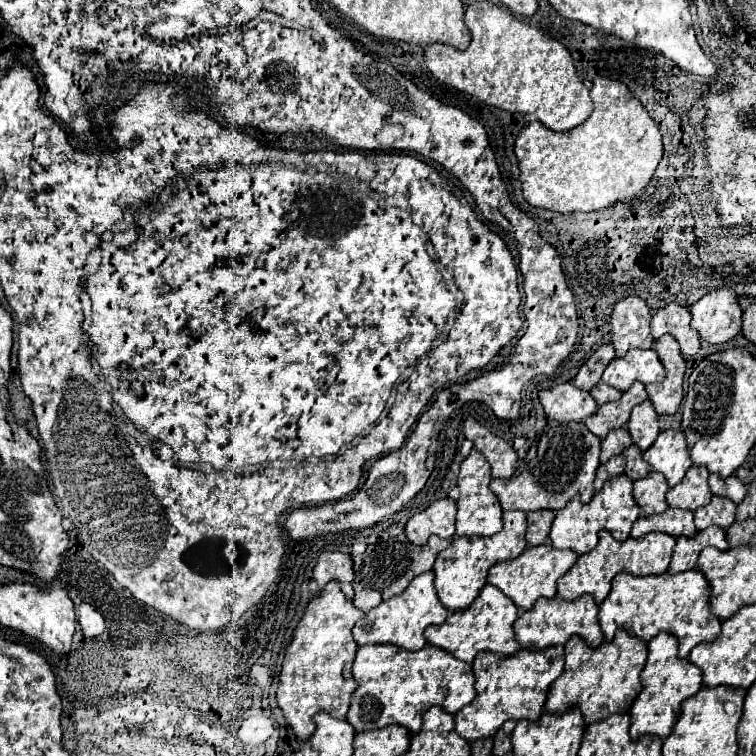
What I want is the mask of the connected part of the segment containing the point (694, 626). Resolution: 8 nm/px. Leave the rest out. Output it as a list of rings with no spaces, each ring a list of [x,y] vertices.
[[[701,570],[679,572],[675,576],[645,576],[637,578],[627,572],[619,572],[613,578],[609,596],[599,606],[599,626],[607,642],[613,640],[617,628],[625,628],[631,636],[649,642],[659,632],[669,632],[679,640],[679,658],[687,658],[689,652],[703,642],[713,642],[721,632],[721,622],[709,610],[709,584]]]

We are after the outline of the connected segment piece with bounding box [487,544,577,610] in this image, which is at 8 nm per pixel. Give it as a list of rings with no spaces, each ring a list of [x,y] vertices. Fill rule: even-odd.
[[[551,544],[529,546],[521,552],[519,558],[499,562],[495,568],[489,570],[487,582],[497,586],[505,596],[509,596],[521,610],[531,610],[535,600],[539,598],[553,598],[557,594],[557,578],[563,576],[577,560],[577,554],[571,550],[557,550]]]

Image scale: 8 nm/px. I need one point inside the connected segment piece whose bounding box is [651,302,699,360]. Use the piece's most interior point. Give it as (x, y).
(674, 320)

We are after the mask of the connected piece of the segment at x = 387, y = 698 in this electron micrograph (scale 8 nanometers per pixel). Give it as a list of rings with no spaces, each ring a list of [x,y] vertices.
[[[393,644],[361,646],[353,664],[353,676],[359,688],[351,698],[347,720],[357,732],[399,724],[411,734],[417,734],[421,730],[423,714],[431,706],[441,706],[449,714],[455,714],[475,698],[471,664],[453,658],[447,650],[431,644],[417,652],[407,652]]]

